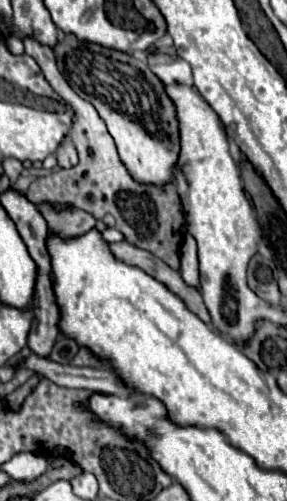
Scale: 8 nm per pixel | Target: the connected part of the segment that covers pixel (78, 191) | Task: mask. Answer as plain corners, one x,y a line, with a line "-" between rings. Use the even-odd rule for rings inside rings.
24,40
24,46
26,46
26,54
32,56
38,62
38,66
42,68
42,72
44,72
46,80
50,82
50,86
54,88
54,92
72,108
74,116
72,116
70,138
72,138
72,142
78,150
78,158
80,158
80,162
70,170
52,170
50,174
36,178
30,184
26,198
36,206
46,204
46,202
70,202
76,208
90,212
98,220
104,218
106,214
112,214
116,220
114,228
124,234
126,242
130,242
142,250
148,250
150,254
154,254
162,262
166,262
170,268
180,270
178,250
180,250
180,244
182,244
182,238
186,232
186,224
184,224
184,214
182,214
182,206
180,206
174,184
168,184
166,188
138,184
126,172
126,166
118,158
114,140
112,140
104,120
98,116
96,108
90,102
82,100
58,72
54,50
38,44
36,40

